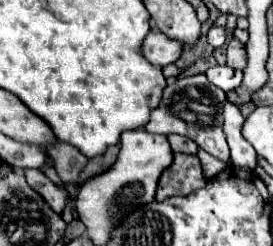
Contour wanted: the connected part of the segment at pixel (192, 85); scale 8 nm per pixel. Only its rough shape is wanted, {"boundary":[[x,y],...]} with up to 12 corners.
{"boundary":[[204,74],[176,78],[142,126],[230,160],[226,94]]}

